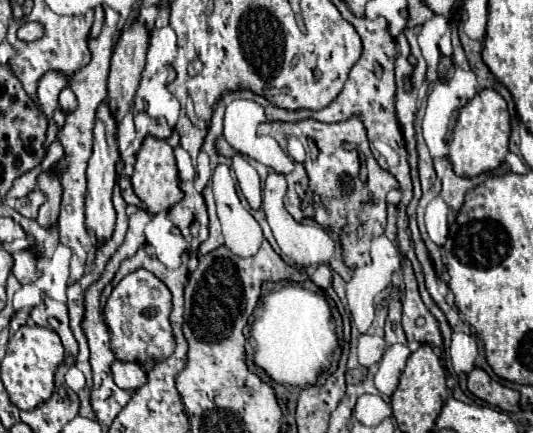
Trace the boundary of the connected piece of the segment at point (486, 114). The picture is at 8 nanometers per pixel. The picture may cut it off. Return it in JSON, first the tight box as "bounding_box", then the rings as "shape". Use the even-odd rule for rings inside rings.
{"bounding_box":[448,88,510,178],"shape":[[[484,88],[460,110],[456,128],[452,132],[452,138],[448,140],[448,160],[452,162],[452,168],[458,176],[472,178],[500,166],[508,154],[508,142],[510,114],[506,100],[494,88]]]}

